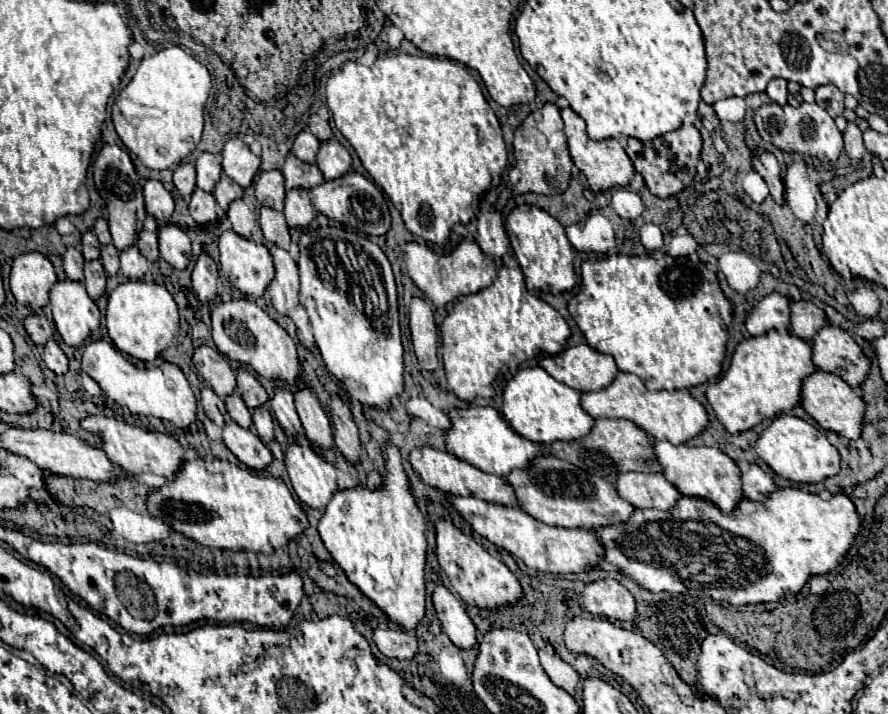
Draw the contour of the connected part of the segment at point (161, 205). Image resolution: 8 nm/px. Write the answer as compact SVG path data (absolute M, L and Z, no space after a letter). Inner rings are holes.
M147 181L143 187L143 197L145 197L145 209L147 215L155 217L159 225L167 223L171 213L173 213L173 197L171 193L163 187L163 183L159 181Z

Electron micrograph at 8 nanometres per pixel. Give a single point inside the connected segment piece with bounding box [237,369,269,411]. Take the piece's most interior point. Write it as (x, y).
(254, 395)

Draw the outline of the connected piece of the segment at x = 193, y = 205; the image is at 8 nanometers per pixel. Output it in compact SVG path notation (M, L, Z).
M195 189L193 195L191 195L189 213L195 219L195 223L199 223L199 225L215 223L217 221L217 203L215 203L215 197L211 193L207 193L207 191Z

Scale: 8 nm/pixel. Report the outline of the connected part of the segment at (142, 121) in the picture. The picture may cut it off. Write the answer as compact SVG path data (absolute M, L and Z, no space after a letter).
M177 45L165 47L159 53L143 59L135 77L120 93L115 101L115 107L112 107L112 121L119 133L119 139L149 169L161 171L181 163L187 155L193 153L193 149L201 141L201 131L204 127L203 109L211 86L212 77L208 69Z

